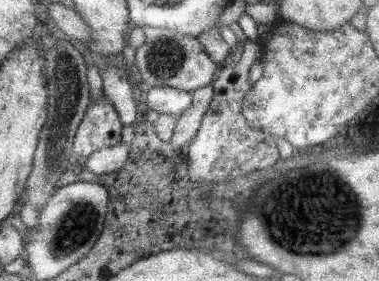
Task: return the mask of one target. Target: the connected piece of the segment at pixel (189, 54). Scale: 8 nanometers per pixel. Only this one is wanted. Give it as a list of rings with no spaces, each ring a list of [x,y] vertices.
[[[143,27],[145,42],[139,46],[135,54],[136,68],[143,78],[145,89],[166,86],[192,92],[212,84],[218,63],[209,58],[209,54],[199,44],[197,36],[187,36],[175,30],[165,28]]]

